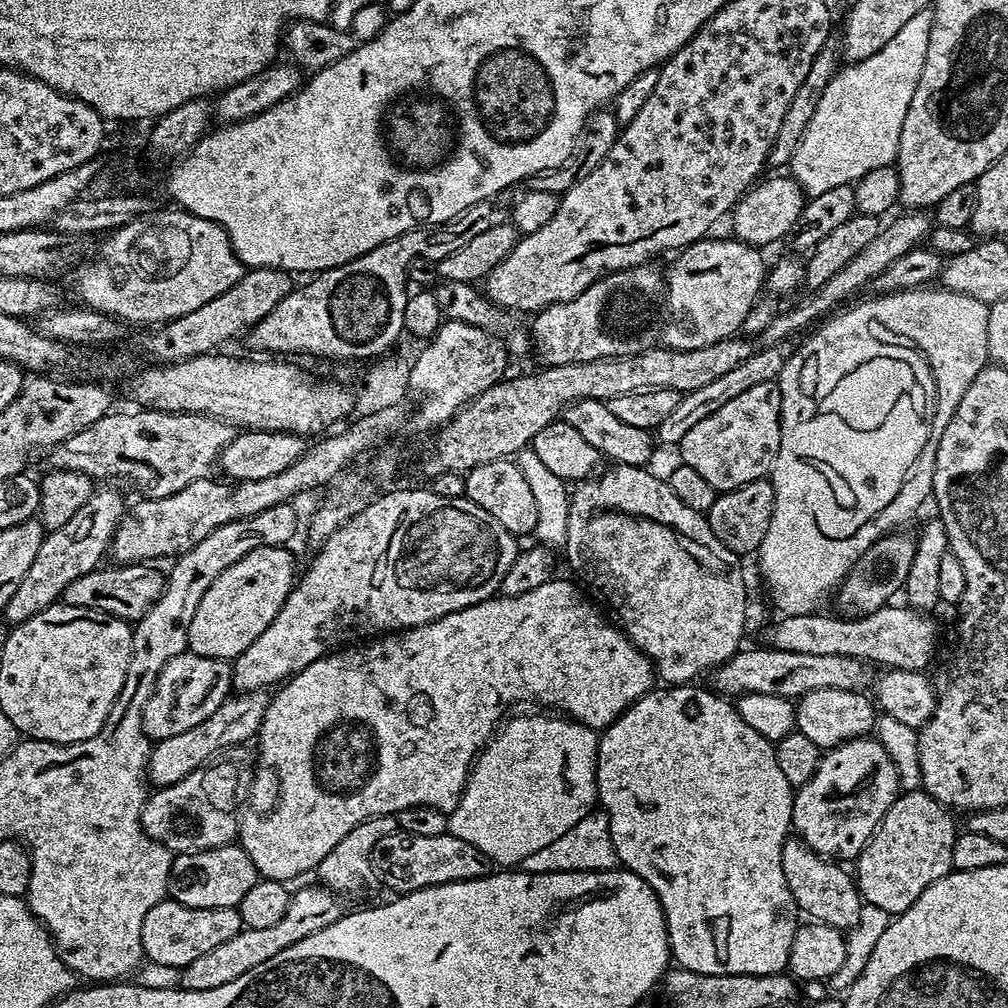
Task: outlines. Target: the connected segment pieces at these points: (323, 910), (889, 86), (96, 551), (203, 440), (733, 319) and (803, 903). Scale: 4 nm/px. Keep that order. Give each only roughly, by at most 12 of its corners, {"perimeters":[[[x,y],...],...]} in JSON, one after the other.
{"perimeters":[[[291,893],[286,914],[181,968],[179,987],[214,990],[330,926],[341,897]],[[931,11],[826,86],[790,165],[809,197],[895,161]],[[97,487],[45,535],[2,616],[46,610],[101,567],[126,511]],[[112,410],[49,469],[166,498],[209,479],[237,429],[200,412]],[[696,240],[666,272],[663,343],[735,336],[766,263],[741,240]],[[799,838],[782,846],[797,909],[852,929],[862,897],[851,871]]]}

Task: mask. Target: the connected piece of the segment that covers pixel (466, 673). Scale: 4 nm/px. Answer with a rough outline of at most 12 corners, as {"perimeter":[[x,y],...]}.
{"perimeter":[[570,581],[275,689],[238,843],[292,882],[458,806],[512,703],[603,730],[658,680]]}

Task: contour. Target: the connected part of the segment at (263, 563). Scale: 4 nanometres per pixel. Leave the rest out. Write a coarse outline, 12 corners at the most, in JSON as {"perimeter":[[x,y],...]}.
{"perimeter":[[262,546],[214,578],[188,651],[229,662],[278,618],[296,560]]}

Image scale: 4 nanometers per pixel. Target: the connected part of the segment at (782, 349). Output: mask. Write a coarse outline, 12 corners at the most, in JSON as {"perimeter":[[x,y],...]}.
{"perimeter":[[757,348],[742,366],[681,395],[660,423],[659,443],[679,445],[702,418],[775,381],[793,351]]}

